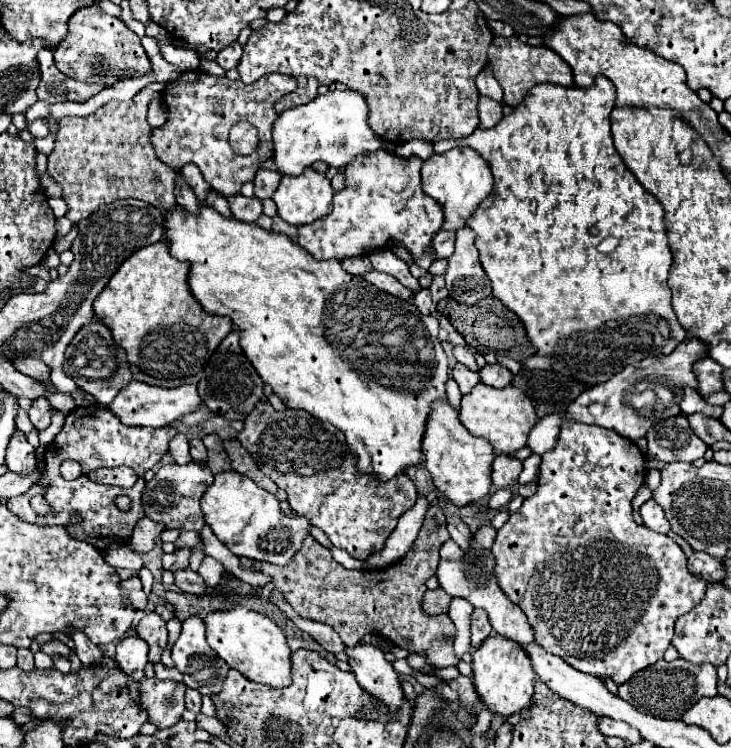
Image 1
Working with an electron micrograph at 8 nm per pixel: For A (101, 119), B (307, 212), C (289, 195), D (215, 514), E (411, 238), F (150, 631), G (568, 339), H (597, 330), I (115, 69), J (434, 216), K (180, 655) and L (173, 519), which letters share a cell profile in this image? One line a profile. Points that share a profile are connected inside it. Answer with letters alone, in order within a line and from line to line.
A
B C
D
E J
F
G H
I
K
L

